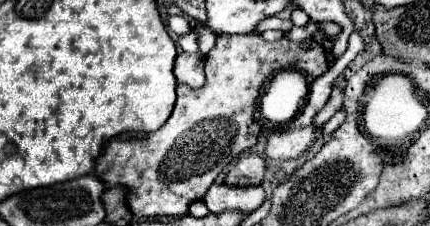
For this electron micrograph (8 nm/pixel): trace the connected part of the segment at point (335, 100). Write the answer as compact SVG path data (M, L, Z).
M334 88L327 105L321 109L321 113L315 117L315 127L323 127L325 123L342 108L344 98L344 90L341 88Z

